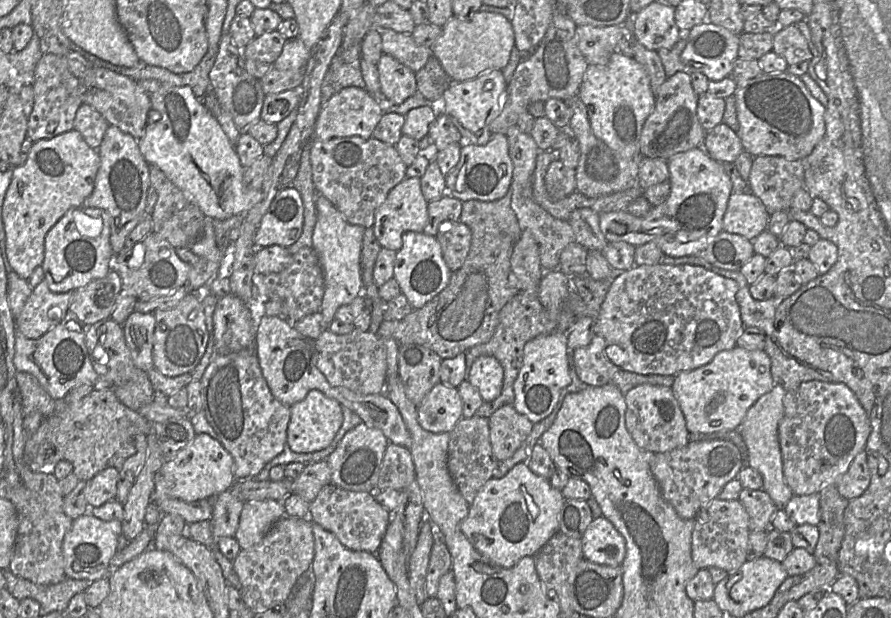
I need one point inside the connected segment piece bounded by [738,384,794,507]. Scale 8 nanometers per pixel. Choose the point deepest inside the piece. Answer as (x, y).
(759, 428)

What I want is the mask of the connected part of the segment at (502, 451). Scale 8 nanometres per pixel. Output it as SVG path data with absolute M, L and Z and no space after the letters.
M512 404L501 406L492 413L488 420L491 448L499 462L514 454L525 441L533 427L533 423L526 416L518 413Z

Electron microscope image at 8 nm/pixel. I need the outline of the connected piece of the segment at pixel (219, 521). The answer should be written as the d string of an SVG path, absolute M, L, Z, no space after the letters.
M229 490L213 498L212 517L209 520L217 541L222 537L235 537L244 502Z

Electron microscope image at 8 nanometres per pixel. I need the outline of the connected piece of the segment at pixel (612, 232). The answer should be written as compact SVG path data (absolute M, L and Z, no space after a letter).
M703 147L678 153L667 162L670 172L670 194L668 198L662 204L651 207L650 211L643 217L634 216L627 210L600 214L600 229L607 242L624 241L635 247L654 242L664 255L684 257L702 253L711 239L723 231L723 217L733 192L732 182L724 170L723 163L713 159Z

